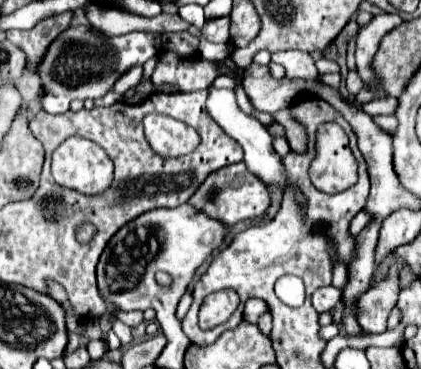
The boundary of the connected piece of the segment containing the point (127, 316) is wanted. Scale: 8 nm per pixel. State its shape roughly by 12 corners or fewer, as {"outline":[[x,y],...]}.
{"outline":[[118,311],[128,327],[138,327],[144,321],[142,311]]}

